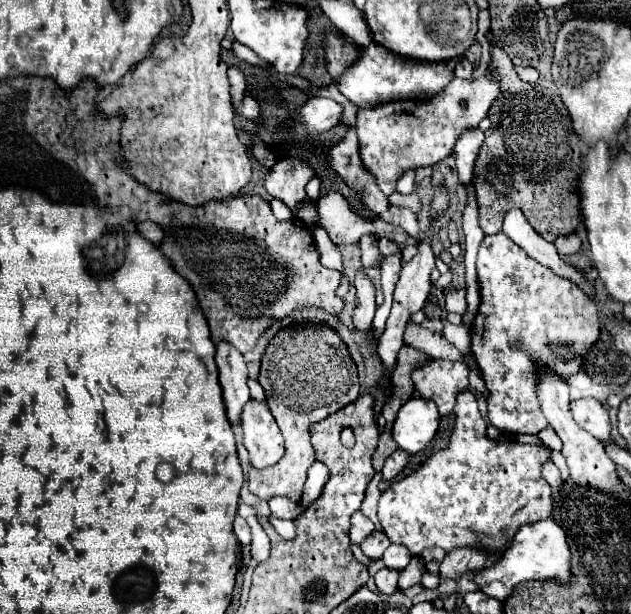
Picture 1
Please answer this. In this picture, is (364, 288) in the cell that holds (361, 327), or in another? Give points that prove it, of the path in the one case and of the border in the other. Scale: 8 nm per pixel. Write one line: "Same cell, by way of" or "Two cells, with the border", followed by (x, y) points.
Same cell, by way of (367, 308)

